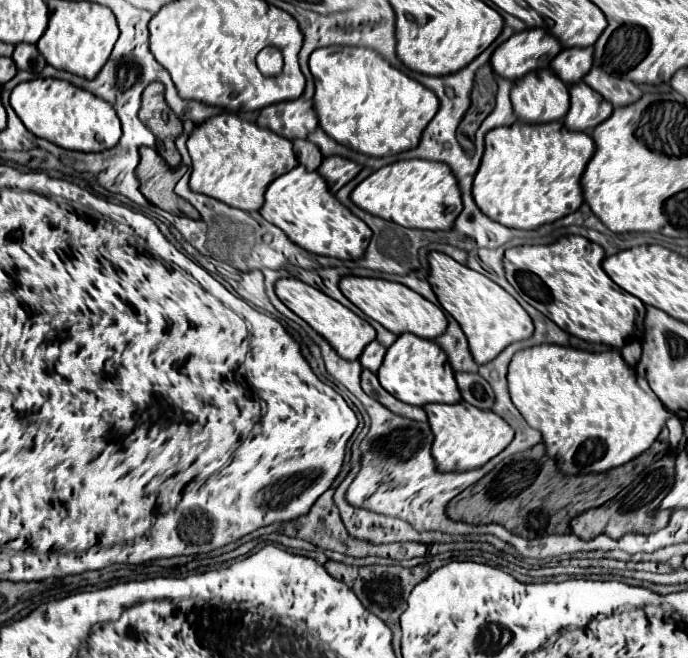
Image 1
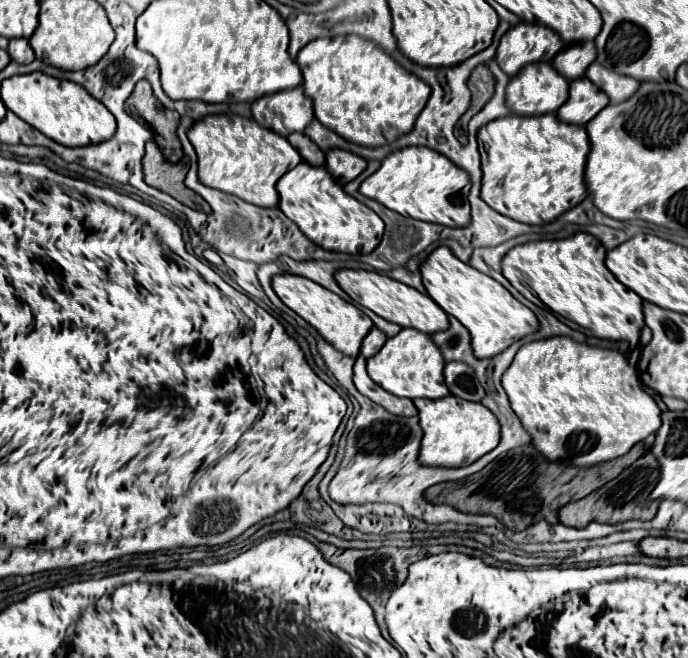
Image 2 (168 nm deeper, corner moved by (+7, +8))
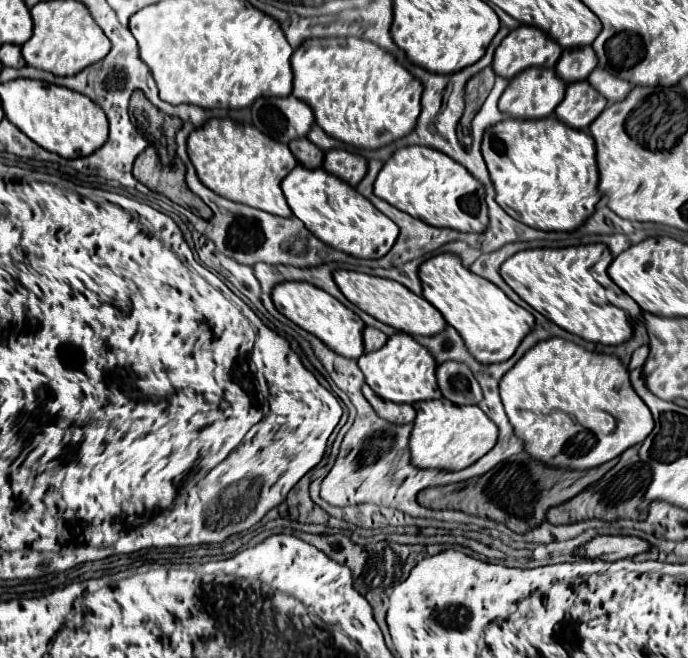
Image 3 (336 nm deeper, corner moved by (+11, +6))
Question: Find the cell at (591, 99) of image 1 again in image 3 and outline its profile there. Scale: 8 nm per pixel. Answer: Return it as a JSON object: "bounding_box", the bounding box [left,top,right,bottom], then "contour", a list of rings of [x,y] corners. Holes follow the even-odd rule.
{"bounding_box":[554,80,606,130],"contour":[[[584,80],[584,82],[574,82],[572,86],[566,88],[566,96],[554,112],[558,120],[562,120],[564,124],[578,130],[586,130],[604,108],[606,108],[606,98],[602,98],[602,94],[596,92]]]}

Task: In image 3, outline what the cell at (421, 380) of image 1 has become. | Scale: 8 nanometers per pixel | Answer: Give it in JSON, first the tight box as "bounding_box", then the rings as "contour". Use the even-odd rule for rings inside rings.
{"bounding_box":[358,332,442,404],"contour":[[[398,332],[388,338],[388,342],[374,352],[362,354],[358,358],[358,366],[366,378],[366,384],[380,396],[392,402],[414,404],[418,400],[436,400],[442,398],[438,382],[436,382],[436,360],[434,356],[418,344],[412,336]]]}

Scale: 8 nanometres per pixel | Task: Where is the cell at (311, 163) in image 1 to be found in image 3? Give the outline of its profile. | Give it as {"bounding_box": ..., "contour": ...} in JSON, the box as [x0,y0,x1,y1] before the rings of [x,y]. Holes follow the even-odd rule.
{"bounding_box":[288,138,324,168],"contour":[[[294,138],[292,142],[288,142],[288,146],[302,166],[306,166],[306,168],[320,168],[322,166],[324,152],[318,146],[314,146],[308,138]]]}

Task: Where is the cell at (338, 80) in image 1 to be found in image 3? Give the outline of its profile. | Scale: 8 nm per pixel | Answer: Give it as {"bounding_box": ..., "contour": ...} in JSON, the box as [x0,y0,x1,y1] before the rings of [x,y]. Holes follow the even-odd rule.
{"bounding_box":[292,38,422,150],"contour":[[[360,38],[304,40],[292,54],[296,98],[312,106],[316,124],[332,138],[376,150],[412,130],[420,114],[422,84],[386,50]]]}

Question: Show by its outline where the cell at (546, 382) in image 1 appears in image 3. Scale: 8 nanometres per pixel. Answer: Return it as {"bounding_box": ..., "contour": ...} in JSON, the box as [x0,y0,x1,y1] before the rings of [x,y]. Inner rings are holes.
{"bounding_box":[500,338,654,470],"contour":[[[548,338],[548,340],[542,340],[538,344],[534,344],[516,364],[512,370],[508,370],[504,374],[504,378],[500,380],[500,398],[502,398],[502,404],[504,404],[504,410],[508,412],[508,420],[510,424],[514,426],[514,434],[524,440],[524,450],[538,462],[544,462],[546,466],[556,466],[556,468],[570,468],[570,470],[590,470],[590,468],[596,468],[616,456],[620,456],[624,450],[628,450],[630,446],[642,442],[654,428],[654,420],[652,420],[652,414],[648,410],[648,406],[642,402],[642,398],[636,394],[636,390],[632,388],[630,384],[630,374],[628,374],[628,368],[620,362],[618,356],[610,356],[610,354],[594,354],[594,352],[588,352],[568,340],[562,340],[562,338]]]}

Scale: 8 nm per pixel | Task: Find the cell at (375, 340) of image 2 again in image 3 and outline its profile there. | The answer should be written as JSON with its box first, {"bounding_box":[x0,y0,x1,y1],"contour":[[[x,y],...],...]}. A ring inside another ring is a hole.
{"bounding_box":[364,328,388,352],"contour":[[[364,328],[364,350],[366,352],[382,348],[386,340],[388,340],[388,336],[382,334],[380,330],[376,330],[376,328]]]}

